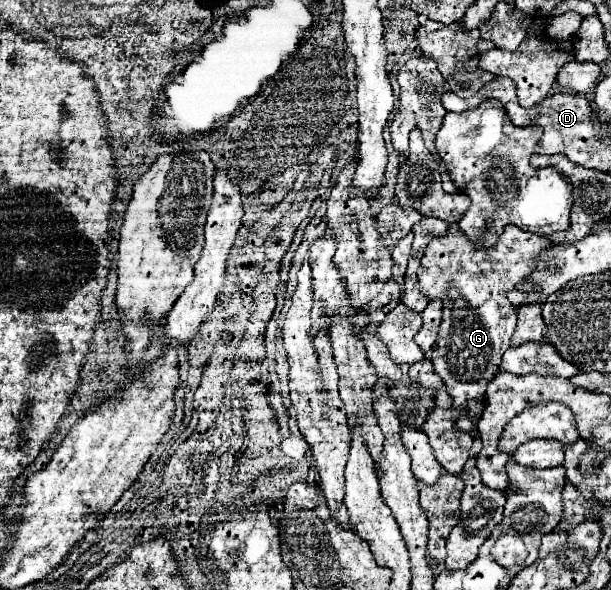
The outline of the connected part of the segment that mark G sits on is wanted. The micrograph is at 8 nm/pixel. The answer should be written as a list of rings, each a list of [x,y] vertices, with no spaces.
[[[450,223],[448,235],[436,237],[428,243],[422,257],[422,265],[418,267],[418,283],[426,297],[440,297],[444,301],[444,319],[440,325],[438,339],[430,351],[430,359],[436,367],[436,373],[442,377],[448,395],[452,395],[454,407],[464,409],[468,399],[484,399],[486,385],[498,373],[500,357],[510,347],[510,339],[516,329],[516,311],[512,303],[506,299],[506,295],[510,293],[510,289],[514,289],[518,281],[522,281],[534,271],[536,257],[550,247],[552,243],[546,237],[530,235],[518,227],[506,227],[496,247],[480,249],[478,243],[466,241],[462,231],[458,231],[458,223]]]

